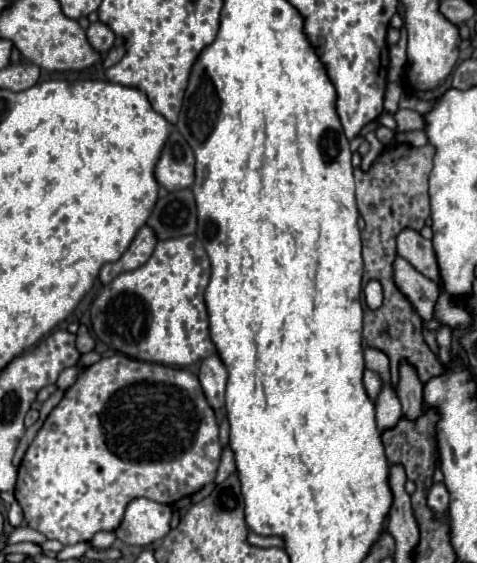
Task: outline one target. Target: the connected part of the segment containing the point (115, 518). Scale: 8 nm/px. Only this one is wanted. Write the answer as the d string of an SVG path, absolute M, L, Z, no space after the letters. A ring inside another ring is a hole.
M114 354L110 358L102 358L100 362L84 368L78 374L78 380L64 392L64 398L60 400L60 404L48 414L48 418L44 420L40 432L36 434L34 442L30 444L30 448L26 450L26 456L20 464L20 472L18 472L18 482L16 482L16 500L20 502L20 506L24 508L24 518L28 522L30 528L42 532L48 538L60 540L62 544L78 544L78 542L90 542L92 536L100 530L116 530L124 518L126 506L134 500L134 498L150 498L154 502L162 502L162 504L174 504L180 498L198 492L200 488L204 488L208 482L214 480L216 470L218 470L218 462L220 462L220 438L218 438L218 422L214 416L214 410L210 408L210 404L206 402L206 396L200 388L198 378L188 372L188 370L180 370L180 368L172 368L172 366L164 366L164 364L152 364L152 362L142 362L142 360L132 360L124 354Z

